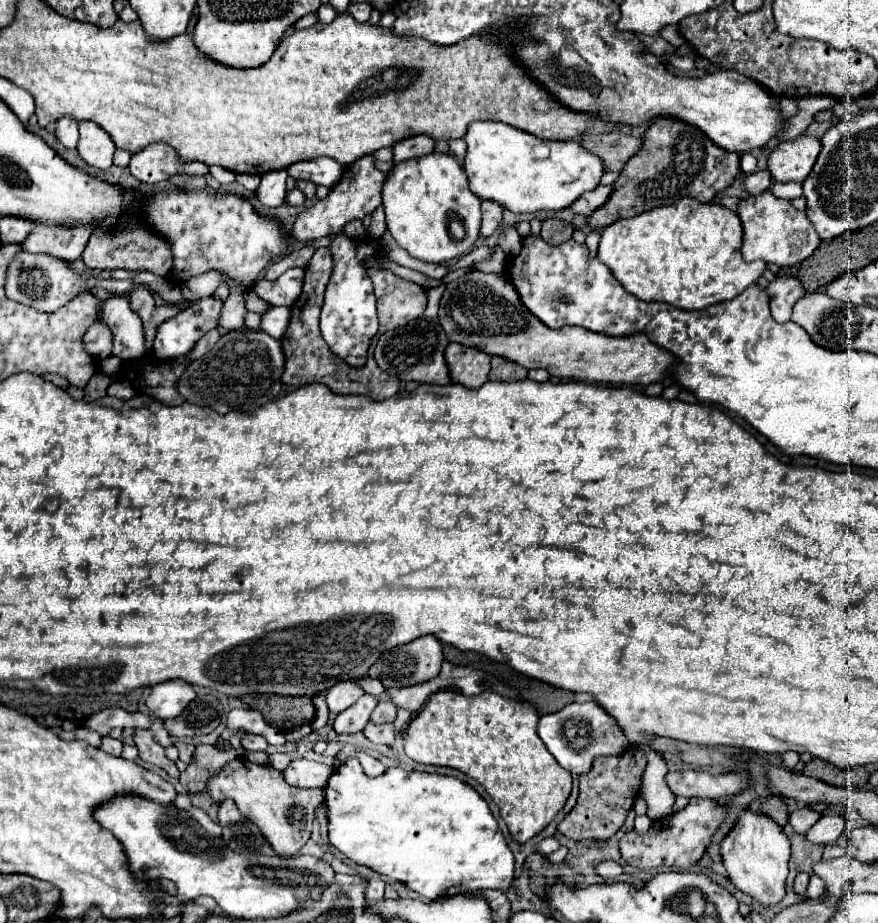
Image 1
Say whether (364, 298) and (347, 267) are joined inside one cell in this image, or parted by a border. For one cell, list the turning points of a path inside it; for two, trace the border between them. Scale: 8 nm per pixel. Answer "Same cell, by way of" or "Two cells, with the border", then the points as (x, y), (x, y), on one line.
Same cell, by way of (354, 284)

